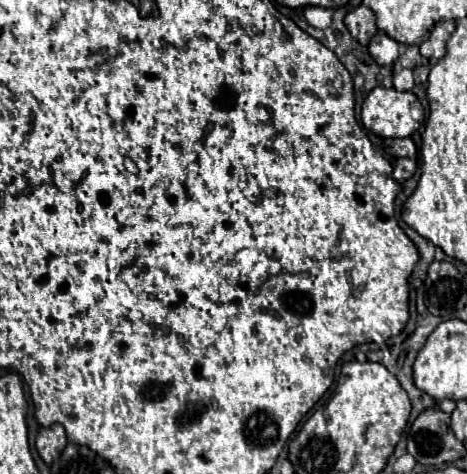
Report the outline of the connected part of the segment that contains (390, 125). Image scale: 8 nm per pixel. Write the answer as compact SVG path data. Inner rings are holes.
M377 86L367 94L361 106L363 126L383 138L411 136L423 120L423 106L413 92Z

